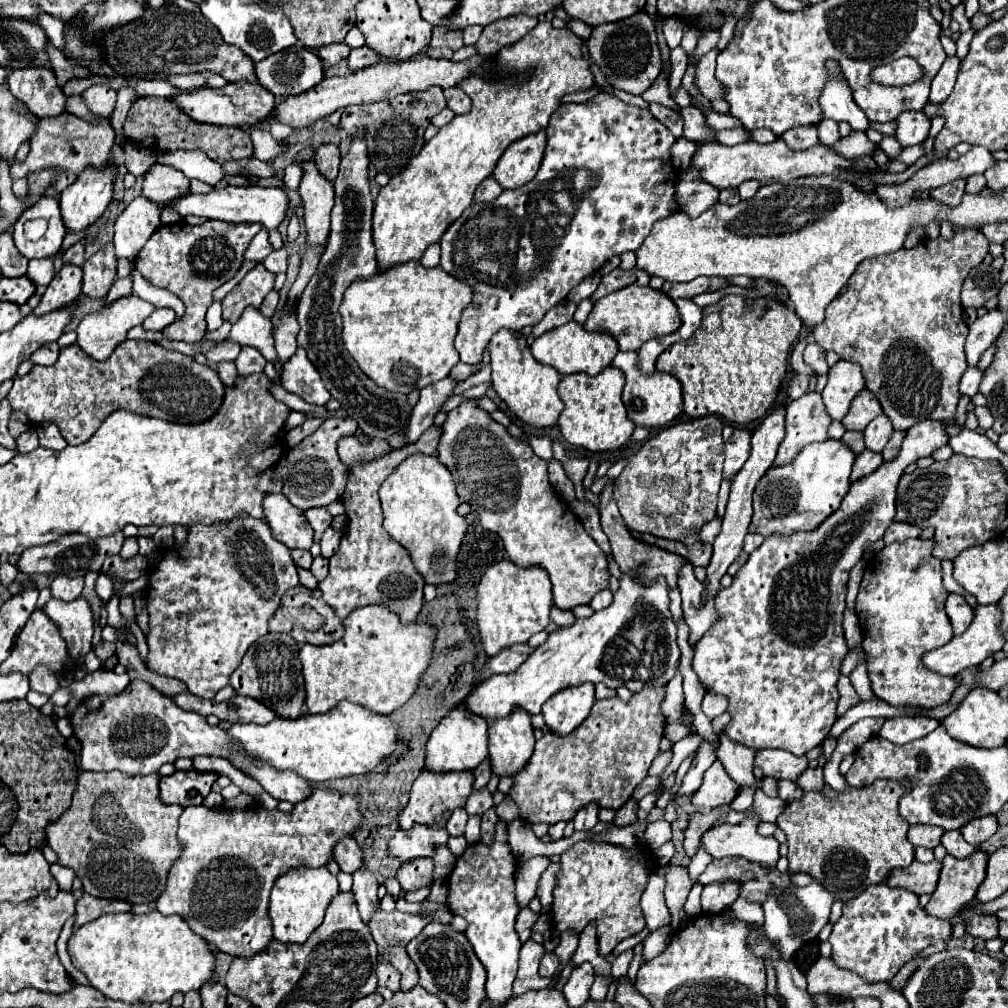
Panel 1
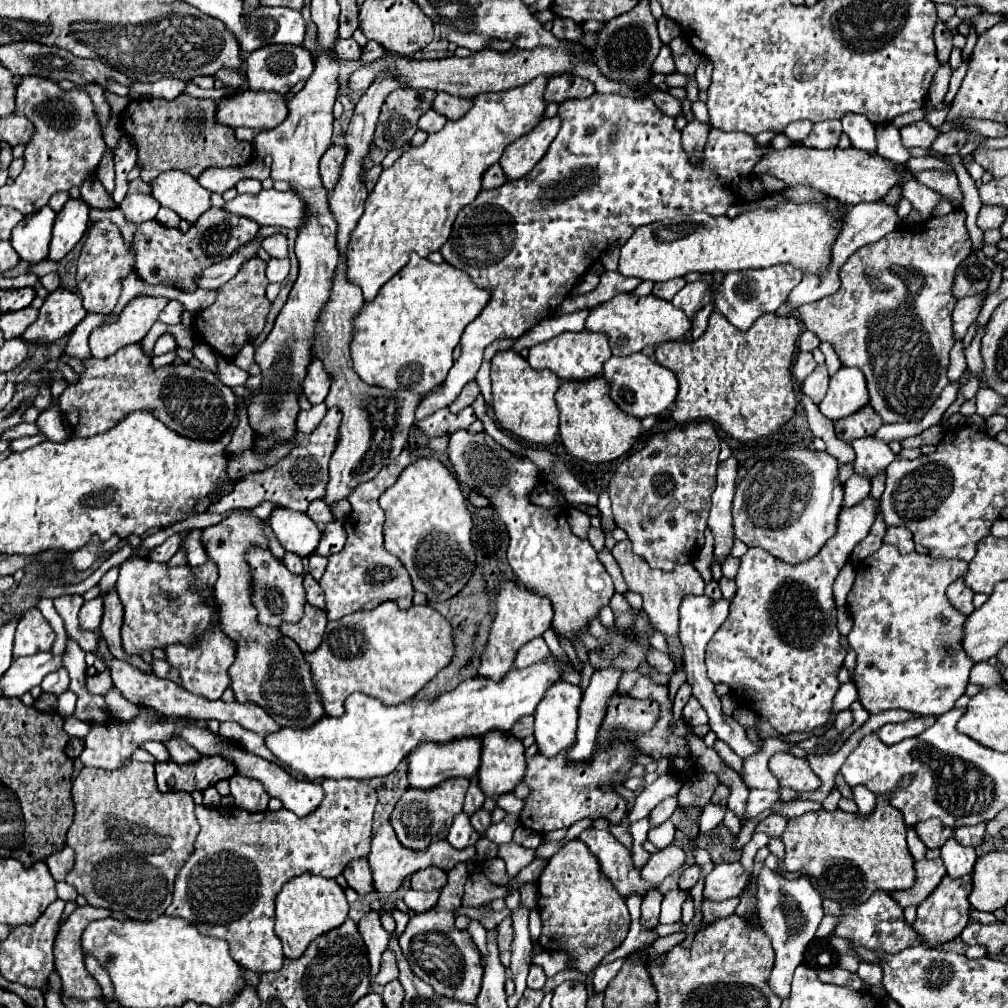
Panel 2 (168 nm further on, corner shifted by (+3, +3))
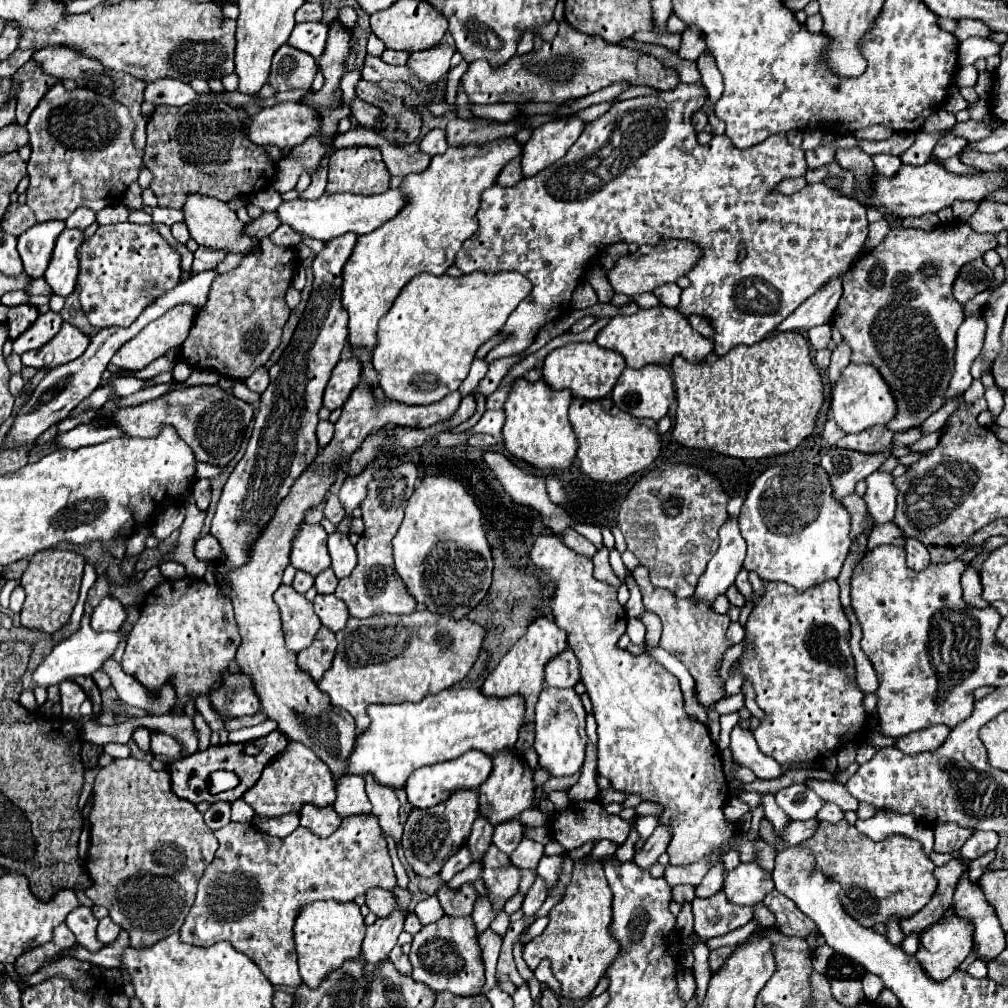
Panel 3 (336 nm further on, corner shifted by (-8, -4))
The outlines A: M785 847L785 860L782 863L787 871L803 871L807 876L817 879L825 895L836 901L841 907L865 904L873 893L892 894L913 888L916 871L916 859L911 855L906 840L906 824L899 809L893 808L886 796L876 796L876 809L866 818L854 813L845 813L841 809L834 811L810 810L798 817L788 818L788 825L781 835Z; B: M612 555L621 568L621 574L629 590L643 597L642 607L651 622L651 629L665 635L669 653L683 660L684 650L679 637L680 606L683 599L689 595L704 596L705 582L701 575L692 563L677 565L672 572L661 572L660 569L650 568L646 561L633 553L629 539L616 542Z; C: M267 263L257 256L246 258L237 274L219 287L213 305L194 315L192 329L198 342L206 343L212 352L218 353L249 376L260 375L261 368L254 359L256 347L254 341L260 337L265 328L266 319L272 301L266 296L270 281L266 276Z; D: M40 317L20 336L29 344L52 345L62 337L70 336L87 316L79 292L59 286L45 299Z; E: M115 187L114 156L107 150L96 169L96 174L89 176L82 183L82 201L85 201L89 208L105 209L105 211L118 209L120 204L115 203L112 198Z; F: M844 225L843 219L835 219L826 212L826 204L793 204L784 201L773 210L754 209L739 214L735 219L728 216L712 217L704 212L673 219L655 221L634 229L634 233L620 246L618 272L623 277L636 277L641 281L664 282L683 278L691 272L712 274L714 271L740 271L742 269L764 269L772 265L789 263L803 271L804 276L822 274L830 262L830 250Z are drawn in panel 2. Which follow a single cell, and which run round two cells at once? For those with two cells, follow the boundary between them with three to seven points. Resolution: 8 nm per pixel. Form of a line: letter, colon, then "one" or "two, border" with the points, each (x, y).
A: one
B: one
C: two, border (253, 344), (248, 343), (231, 359)
D: one
E: two, border (95, 175), (102, 186), (111, 196)
F: one

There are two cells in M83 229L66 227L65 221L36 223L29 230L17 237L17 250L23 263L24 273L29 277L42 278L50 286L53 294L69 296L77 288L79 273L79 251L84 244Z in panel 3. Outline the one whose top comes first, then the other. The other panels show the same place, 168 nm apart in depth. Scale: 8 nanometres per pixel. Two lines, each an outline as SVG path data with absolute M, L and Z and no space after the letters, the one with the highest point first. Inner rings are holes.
M65 221L41 222L17 237L17 250L26 275L34 279L44 277L56 240L64 229Z
M66 227L58 236L50 264L44 274L44 280L53 294L66 297L77 288L79 251L84 242L83 229Z

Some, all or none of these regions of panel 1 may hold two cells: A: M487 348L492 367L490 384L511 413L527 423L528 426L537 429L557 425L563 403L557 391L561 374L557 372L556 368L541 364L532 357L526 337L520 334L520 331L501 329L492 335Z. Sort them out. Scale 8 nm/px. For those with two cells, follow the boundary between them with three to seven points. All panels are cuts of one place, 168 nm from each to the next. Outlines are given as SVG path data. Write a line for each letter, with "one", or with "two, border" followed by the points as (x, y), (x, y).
A: one

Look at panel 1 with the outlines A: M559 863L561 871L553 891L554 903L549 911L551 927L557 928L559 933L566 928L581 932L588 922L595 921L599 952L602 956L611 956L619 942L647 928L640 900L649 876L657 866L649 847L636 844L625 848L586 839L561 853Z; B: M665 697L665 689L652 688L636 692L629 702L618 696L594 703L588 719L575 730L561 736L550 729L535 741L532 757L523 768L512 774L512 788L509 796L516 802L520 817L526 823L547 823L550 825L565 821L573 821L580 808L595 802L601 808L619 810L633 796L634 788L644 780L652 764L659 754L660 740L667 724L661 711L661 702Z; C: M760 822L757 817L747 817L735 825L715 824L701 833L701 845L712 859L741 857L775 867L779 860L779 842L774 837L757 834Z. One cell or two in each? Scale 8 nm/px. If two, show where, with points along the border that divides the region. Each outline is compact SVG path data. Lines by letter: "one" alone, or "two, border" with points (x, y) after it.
A: one
B: one
C: one

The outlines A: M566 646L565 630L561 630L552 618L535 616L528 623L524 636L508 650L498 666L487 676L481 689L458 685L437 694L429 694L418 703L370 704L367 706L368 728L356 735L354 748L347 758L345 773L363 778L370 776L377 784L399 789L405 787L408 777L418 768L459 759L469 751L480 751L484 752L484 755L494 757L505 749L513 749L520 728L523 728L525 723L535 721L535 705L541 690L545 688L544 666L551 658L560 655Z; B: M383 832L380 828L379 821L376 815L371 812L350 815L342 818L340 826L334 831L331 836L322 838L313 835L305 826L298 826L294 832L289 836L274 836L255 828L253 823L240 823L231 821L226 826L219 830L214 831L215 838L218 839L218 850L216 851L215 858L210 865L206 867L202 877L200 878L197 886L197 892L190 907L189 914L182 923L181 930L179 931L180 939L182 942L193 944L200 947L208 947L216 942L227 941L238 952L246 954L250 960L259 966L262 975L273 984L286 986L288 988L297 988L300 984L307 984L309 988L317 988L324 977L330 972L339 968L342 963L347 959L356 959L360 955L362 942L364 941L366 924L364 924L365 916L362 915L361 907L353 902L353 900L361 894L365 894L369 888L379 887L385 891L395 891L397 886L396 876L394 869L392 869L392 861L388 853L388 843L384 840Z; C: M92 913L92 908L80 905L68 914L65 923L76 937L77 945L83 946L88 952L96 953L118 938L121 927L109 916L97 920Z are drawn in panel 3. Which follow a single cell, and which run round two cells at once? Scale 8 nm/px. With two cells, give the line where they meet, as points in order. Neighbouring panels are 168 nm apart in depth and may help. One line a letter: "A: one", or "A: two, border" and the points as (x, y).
A: two, border (480, 691), (497, 697), (519, 693), (524, 698), (525, 722)
B: two, border (352, 901), (316, 899), (297, 912), (292, 925), (292, 939), (298, 973), (303, 982)
C: two, border (99, 920), (96, 926), (96, 937), (105, 944)

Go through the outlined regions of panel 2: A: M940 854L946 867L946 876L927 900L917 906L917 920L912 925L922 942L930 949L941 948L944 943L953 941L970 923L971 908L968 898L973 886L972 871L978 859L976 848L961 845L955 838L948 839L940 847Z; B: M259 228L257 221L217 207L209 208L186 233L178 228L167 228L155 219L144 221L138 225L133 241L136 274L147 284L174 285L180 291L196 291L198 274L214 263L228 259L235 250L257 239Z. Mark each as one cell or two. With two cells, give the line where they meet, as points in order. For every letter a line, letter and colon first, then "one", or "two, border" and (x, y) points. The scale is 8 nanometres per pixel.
A: two, border (971, 874), (964, 874), (956, 879), (952, 879), (948, 875), (946, 876)
B: one

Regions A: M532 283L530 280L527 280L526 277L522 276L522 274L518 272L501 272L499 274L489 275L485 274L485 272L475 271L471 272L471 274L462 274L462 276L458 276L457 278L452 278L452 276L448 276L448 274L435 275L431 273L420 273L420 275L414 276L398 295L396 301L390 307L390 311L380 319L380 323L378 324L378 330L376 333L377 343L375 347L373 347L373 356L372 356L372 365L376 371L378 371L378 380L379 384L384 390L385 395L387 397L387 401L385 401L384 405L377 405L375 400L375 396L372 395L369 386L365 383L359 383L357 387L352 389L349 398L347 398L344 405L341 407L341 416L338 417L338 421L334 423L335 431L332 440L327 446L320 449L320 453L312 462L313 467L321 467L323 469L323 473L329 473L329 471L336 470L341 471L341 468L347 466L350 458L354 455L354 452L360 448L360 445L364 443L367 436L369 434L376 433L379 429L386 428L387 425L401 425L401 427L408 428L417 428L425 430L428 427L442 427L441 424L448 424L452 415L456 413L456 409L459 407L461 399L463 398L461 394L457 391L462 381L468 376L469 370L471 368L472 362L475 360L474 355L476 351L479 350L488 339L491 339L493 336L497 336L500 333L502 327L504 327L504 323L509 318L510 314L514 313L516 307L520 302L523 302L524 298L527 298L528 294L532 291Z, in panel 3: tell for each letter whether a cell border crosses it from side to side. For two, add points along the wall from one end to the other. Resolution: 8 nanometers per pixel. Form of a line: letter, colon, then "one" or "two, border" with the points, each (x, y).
A: two, border (456, 391), (449, 392), (441, 399), (427, 404), (411, 405), (387, 399)

